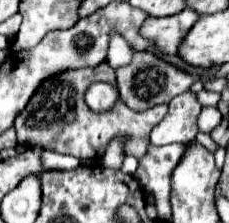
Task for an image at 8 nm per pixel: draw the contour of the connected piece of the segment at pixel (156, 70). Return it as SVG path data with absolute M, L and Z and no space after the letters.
M135 51L131 65L121 67L115 73L117 73L121 99L127 103L129 109L135 109L135 111L145 111L145 109L151 109L155 105L169 103L175 95L189 91L191 83L195 81L193 75L179 71L177 67L157 59L153 53L147 53L147 51Z

